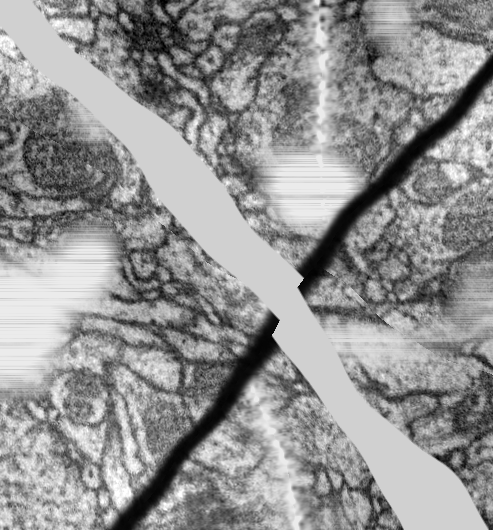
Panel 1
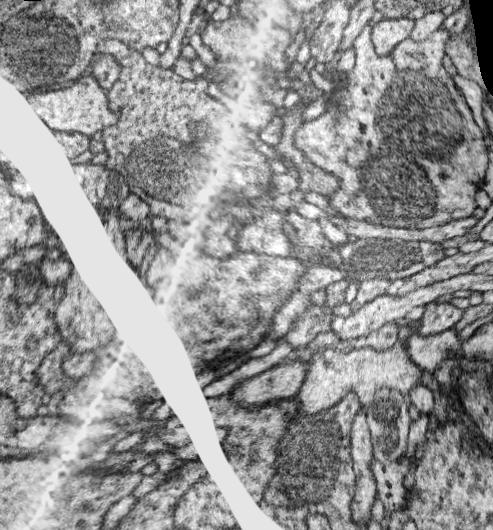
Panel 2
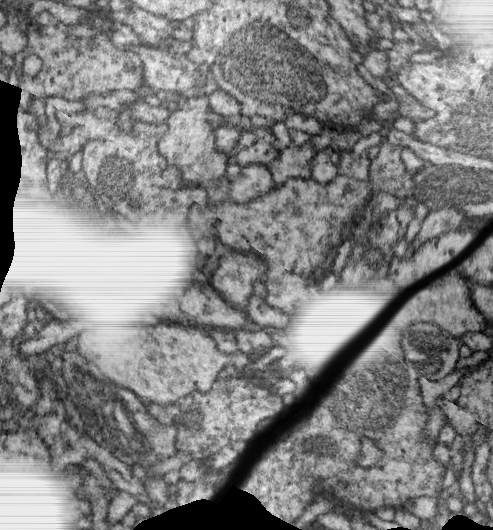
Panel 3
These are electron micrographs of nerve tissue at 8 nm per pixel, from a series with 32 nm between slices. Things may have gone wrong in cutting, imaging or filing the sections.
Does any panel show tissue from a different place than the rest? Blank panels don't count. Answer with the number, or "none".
none

